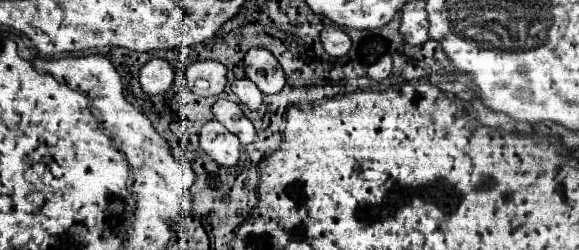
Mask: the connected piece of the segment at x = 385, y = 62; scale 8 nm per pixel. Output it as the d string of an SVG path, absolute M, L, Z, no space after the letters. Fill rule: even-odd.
M381 56L375 64L371 64L369 66L369 70L367 70L367 76L369 78L373 78L373 80L377 80L377 82L381 82L381 80L385 80L389 74L391 74L391 68L393 68L393 62L391 62L391 56Z

